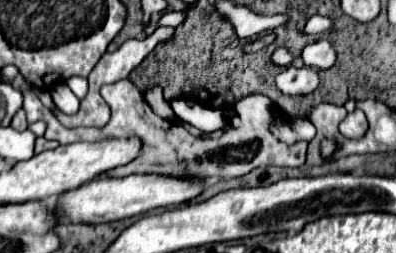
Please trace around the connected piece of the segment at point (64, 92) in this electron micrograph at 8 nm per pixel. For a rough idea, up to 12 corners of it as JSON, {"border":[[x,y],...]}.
{"border":[[65,83],[51,89],[51,97],[61,113],[75,113],[79,99]]}

